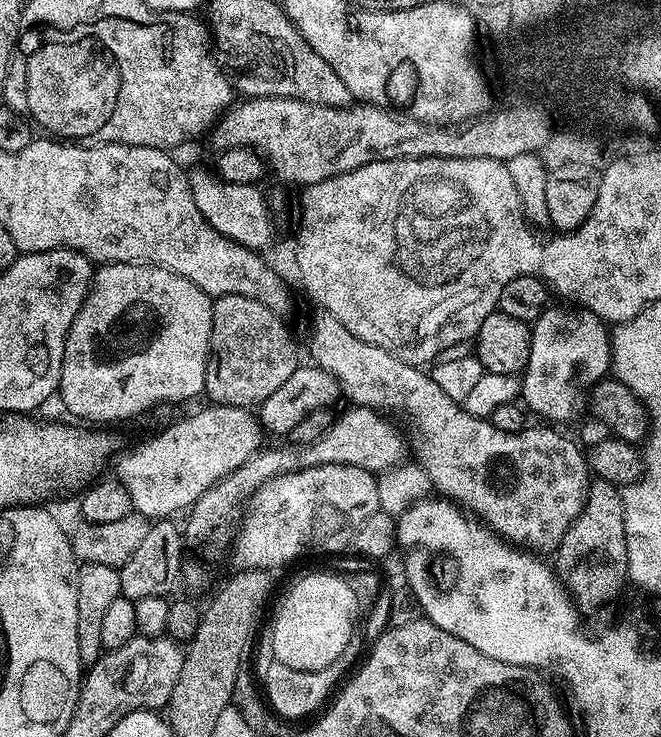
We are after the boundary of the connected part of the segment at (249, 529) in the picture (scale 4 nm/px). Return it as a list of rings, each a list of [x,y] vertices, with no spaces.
[[[323,464],[284,473],[263,484],[252,496],[250,511],[242,524],[245,563],[249,567],[277,570],[283,563],[294,561],[308,550],[338,552],[351,545],[356,532],[370,516],[379,511],[378,481],[375,473],[349,464]]]

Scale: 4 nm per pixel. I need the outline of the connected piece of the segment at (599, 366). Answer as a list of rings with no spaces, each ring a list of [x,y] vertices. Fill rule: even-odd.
[[[549,306],[531,325],[532,341],[530,342],[530,358],[524,367],[520,382],[520,396],[525,409],[533,416],[541,416],[541,421],[551,422],[556,426],[564,426],[567,420],[572,420],[580,411],[587,409],[590,396],[584,392],[584,380],[580,376],[588,376],[593,372],[596,378],[609,375],[612,366],[612,338],[610,328],[603,320],[599,320],[593,312],[577,310],[572,306]]]

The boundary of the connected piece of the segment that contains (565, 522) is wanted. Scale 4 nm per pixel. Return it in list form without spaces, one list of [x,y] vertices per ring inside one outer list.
[[[323,310],[317,311],[317,313],[317,316],[312,320],[312,333],[308,336],[308,352],[312,355],[311,363],[315,365],[315,367],[324,370],[326,374],[332,376],[333,379],[338,382],[343,399],[345,401],[347,399],[352,400],[348,402],[361,408],[375,408],[377,410],[397,408],[398,411],[405,412],[405,414],[408,415],[409,422],[413,424],[416,430],[416,436],[420,442],[420,458],[418,458],[418,464],[424,468],[427,474],[429,474],[432,479],[433,489],[435,489],[437,493],[465,506],[471,513],[477,514],[493,532],[500,533],[501,536],[513,542],[515,545],[525,546],[527,549],[533,550],[538,554],[555,553],[556,547],[562,542],[562,534],[566,534],[566,530],[570,528],[574,522],[574,518],[578,516],[588,497],[590,469],[581,445],[577,443],[575,439],[572,439],[573,441],[567,440],[567,438],[560,433],[563,431],[557,430],[552,426],[540,426],[544,428],[527,426],[522,429],[520,433],[506,433],[503,430],[498,430],[492,424],[491,419],[471,416],[471,414],[468,413],[463,406],[457,403],[454,398],[447,397],[445,391],[438,386],[438,383],[432,380],[431,375],[429,375],[423,367],[402,362],[394,354],[382,350],[382,346],[374,346],[370,342],[362,342],[362,338],[350,334],[350,330],[346,330],[346,326],[342,326],[342,322],[338,322],[338,318],[334,318],[330,313]]]

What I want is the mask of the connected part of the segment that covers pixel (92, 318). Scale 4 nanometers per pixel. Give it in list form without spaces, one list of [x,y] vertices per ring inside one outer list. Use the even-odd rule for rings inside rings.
[[[102,264],[95,269],[92,288],[84,299],[82,310],[74,318],[66,338],[66,350],[62,358],[62,374],[58,400],[72,416],[80,420],[93,420],[96,424],[112,424],[115,420],[132,420],[143,412],[151,410],[155,404],[176,404],[179,400],[192,400],[204,391],[206,366],[208,365],[208,347],[212,333],[212,301],[194,282],[182,278],[165,268],[156,268],[153,264]]]

